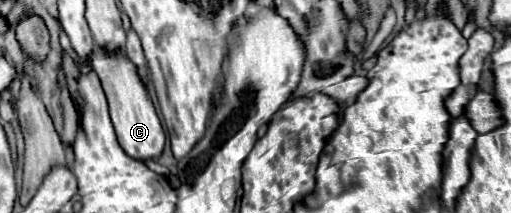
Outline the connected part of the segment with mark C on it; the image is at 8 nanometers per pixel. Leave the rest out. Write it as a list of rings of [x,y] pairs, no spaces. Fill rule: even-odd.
[[[95,50],[91,54],[91,60],[93,60],[91,62],[93,70],[99,74],[99,78],[103,82],[103,90],[105,90],[107,102],[109,102],[111,120],[113,120],[115,134],[117,134],[121,148],[125,150],[127,156],[131,156],[139,162],[157,160],[165,148],[165,132],[161,128],[161,122],[157,118],[157,112],[155,112],[151,100],[147,96],[147,88],[143,86],[143,82],[139,80],[139,76],[135,72],[135,66],[131,64],[131,60],[123,52]]]

